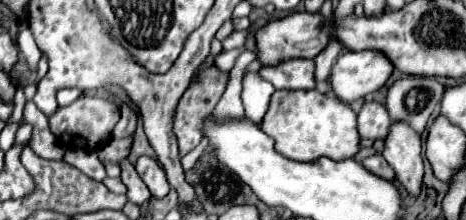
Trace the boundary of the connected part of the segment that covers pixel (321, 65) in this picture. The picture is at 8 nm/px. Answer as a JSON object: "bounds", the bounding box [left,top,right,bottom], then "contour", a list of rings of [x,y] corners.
{"bounds":[315,42,341,96],"contour":[[[329,42],[329,46],[315,58],[315,80],[316,89],[325,96],[334,96],[333,90],[328,83],[329,70],[337,58],[337,54],[341,52],[341,44],[339,42]]]}

